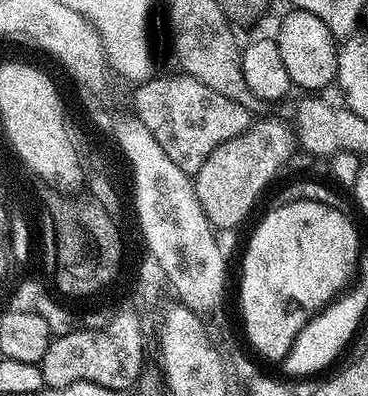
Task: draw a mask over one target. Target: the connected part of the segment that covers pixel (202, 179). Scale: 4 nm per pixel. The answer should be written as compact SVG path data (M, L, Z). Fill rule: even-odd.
M260 118L249 126L238 138L222 142L202 162L200 169L194 173L195 190L198 201L216 230L232 228L240 224L252 212L256 199L264 192L264 187L280 172L283 164L287 165L294 151L294 132L280 120Z

